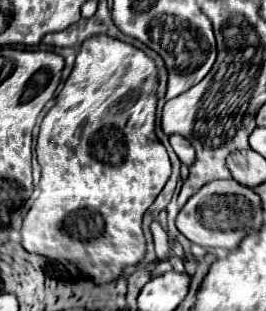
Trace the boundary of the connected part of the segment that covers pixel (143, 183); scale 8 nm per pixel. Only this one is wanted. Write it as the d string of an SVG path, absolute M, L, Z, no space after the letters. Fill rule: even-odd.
M105 34L91 36L81 44L73 72L65 80L63 90L57 96L57 104L45 114L41 122L41 132L37 138L37 160L43 168L39 182L41 196L31 204L29 212L23 218L21 226L23 250L55 262L73 264L93 284L113 282L121 276L125 266L135 266L143 260L145 238L141 230L141 218L153 204L157 194L163 190L167 178L171 176L171 162L167 150L155 136L155 110L157 110L155 92L157 92L155 64L139 48Z

